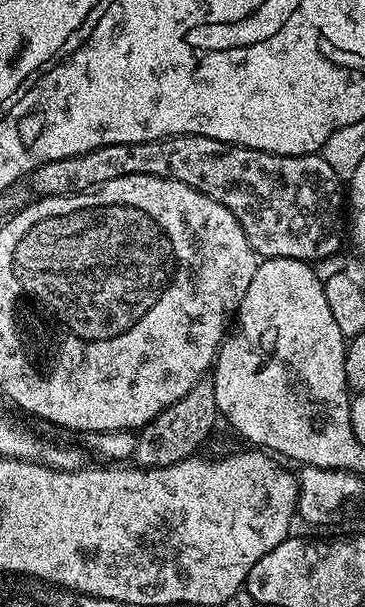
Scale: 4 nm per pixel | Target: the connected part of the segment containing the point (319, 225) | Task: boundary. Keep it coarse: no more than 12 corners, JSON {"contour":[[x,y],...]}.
{"contour":[[202,135],[39,165],[37,198],[154,175],[202,191],[261,258],[340,249],[342,179],[320,153]]}

